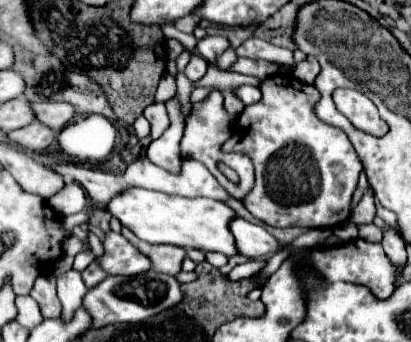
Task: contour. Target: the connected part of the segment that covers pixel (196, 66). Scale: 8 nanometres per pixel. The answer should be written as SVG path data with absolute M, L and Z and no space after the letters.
M193 55L191 63L189 63L187 69L185 69L185 75L187 75L189 79L197 81L197 79L201 79L205 73L207 73L207 63L205 63L205 59L199 57L199 55Z

